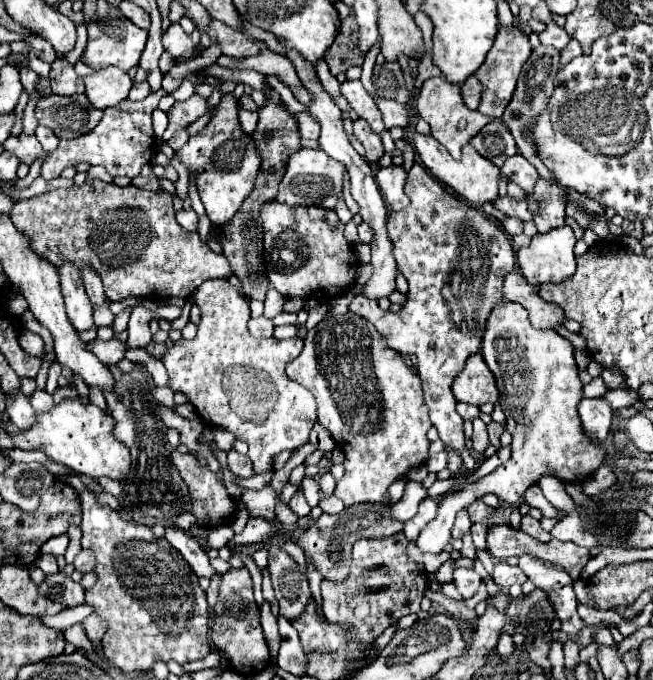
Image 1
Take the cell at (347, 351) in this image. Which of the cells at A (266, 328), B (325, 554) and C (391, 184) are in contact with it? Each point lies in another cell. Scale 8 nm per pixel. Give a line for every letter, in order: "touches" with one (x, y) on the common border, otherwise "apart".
A: apart
B: touches (367, 501)
C: apart

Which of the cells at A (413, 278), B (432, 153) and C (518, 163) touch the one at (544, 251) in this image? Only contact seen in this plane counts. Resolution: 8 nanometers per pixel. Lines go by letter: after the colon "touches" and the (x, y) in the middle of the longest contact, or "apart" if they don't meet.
A: touches (515, 258)
B: apart
C: apart

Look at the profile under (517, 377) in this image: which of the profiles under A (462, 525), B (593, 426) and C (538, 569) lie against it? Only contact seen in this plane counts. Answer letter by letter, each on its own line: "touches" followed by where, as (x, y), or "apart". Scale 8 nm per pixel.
A: touches (454, 520)
B: touches (581, 424)
C: apart

